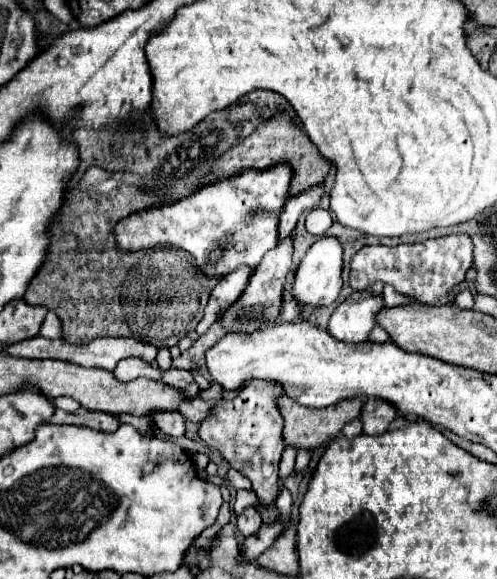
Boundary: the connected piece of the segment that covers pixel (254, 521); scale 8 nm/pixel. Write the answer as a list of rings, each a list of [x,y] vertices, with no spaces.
[[[257,505],[245,507],[245,511],[237,517],[237,529],[241,531],[243,537],[253,535],[261,527],[261,515],[257,511]]]

